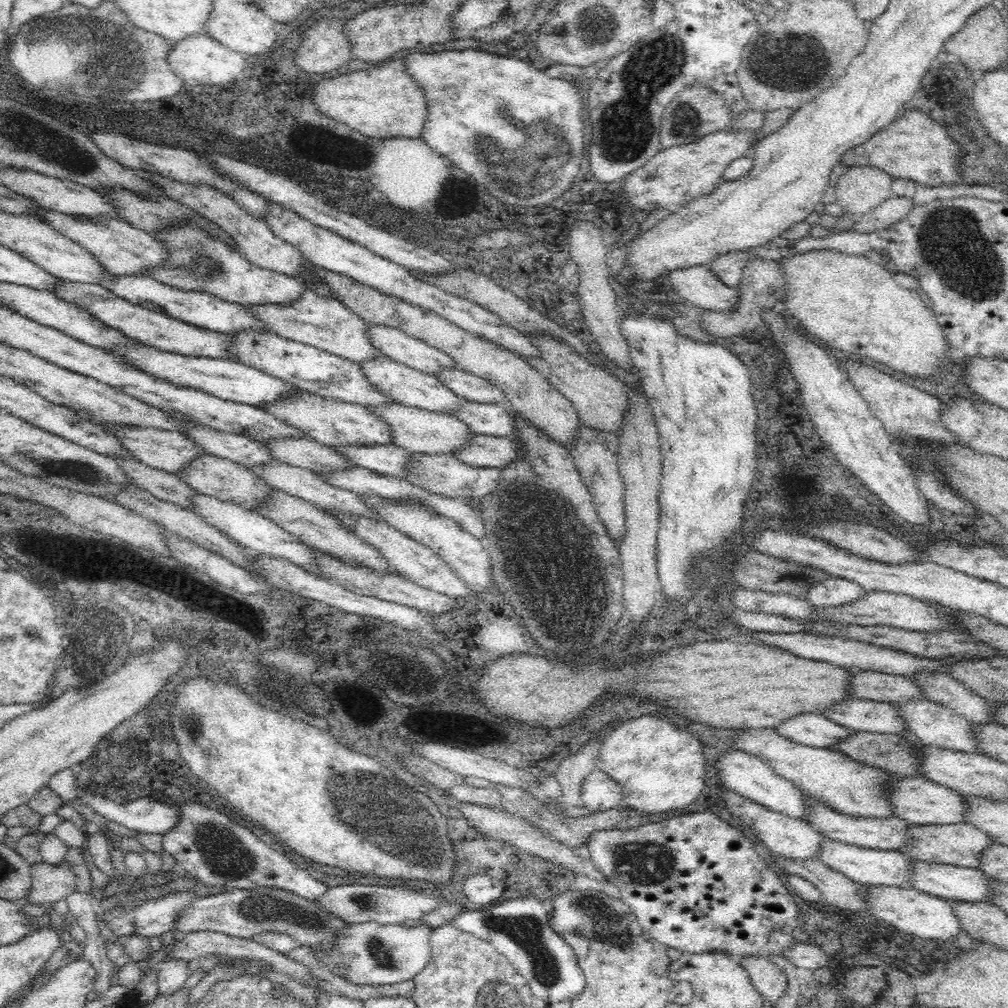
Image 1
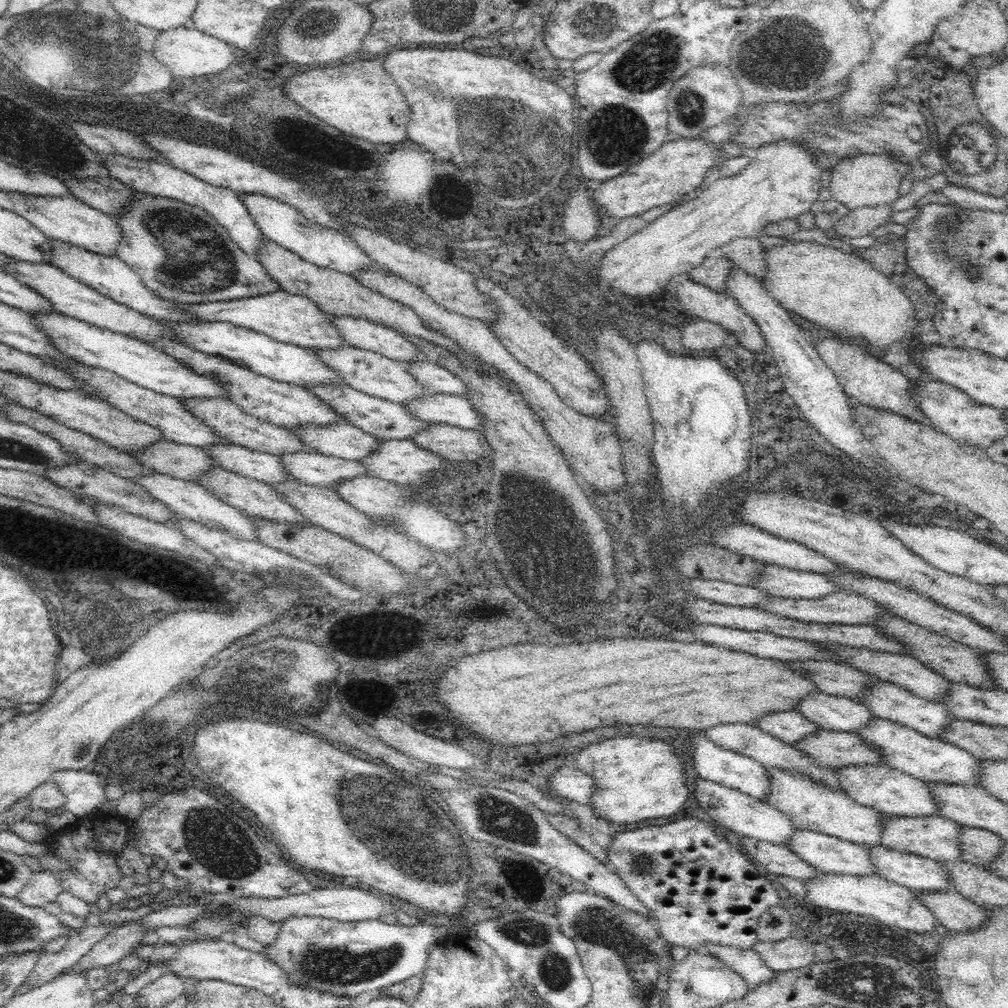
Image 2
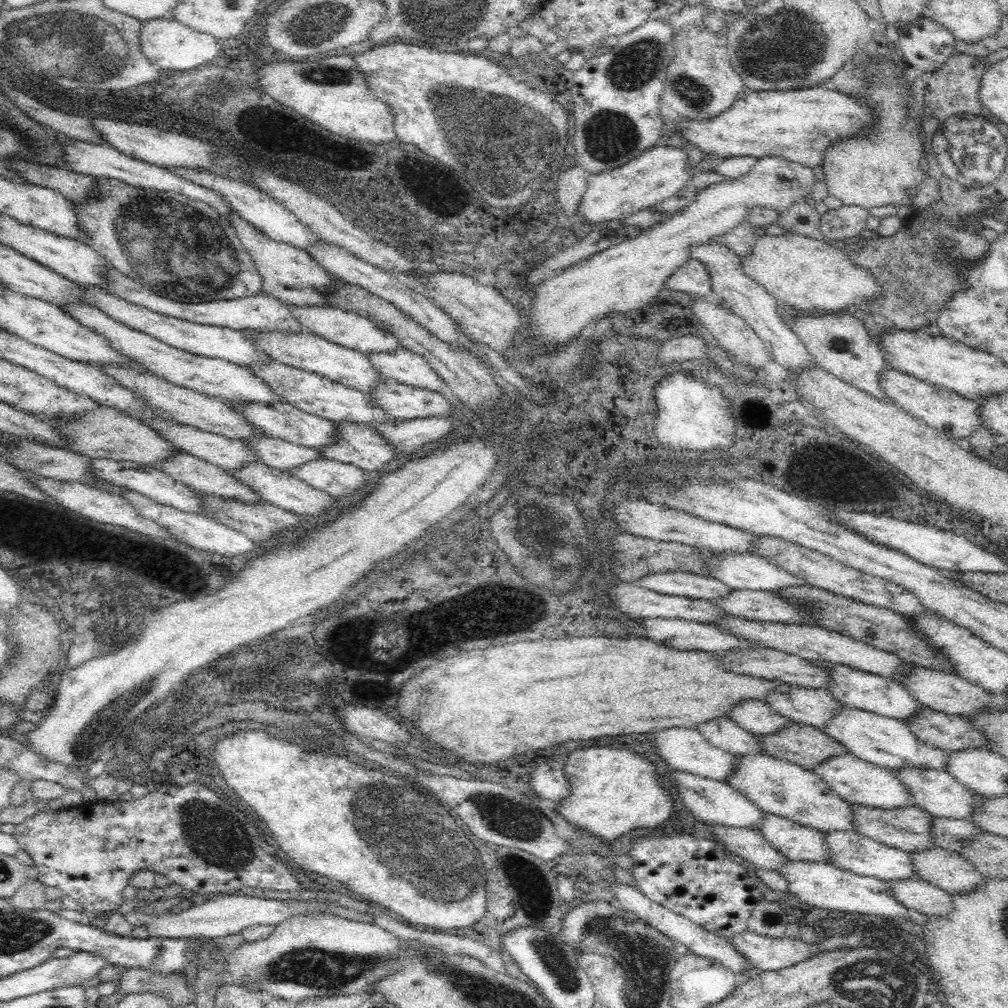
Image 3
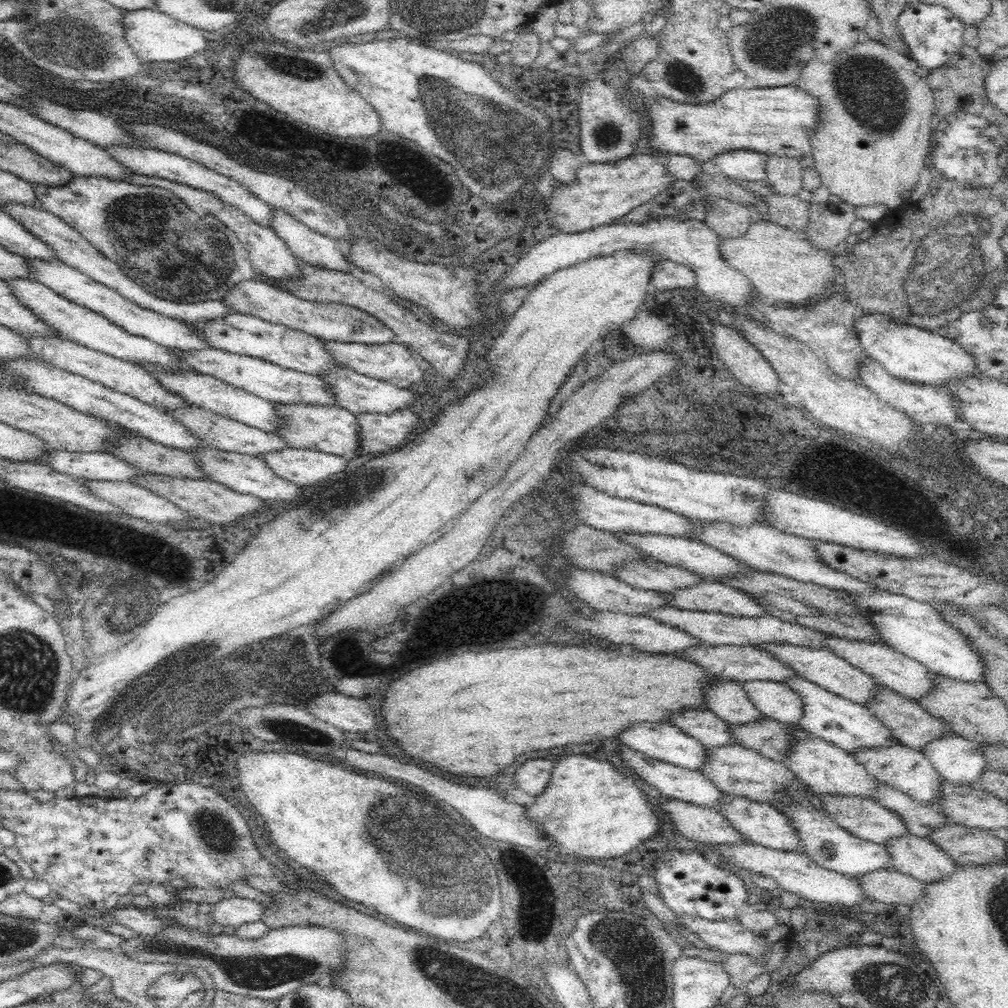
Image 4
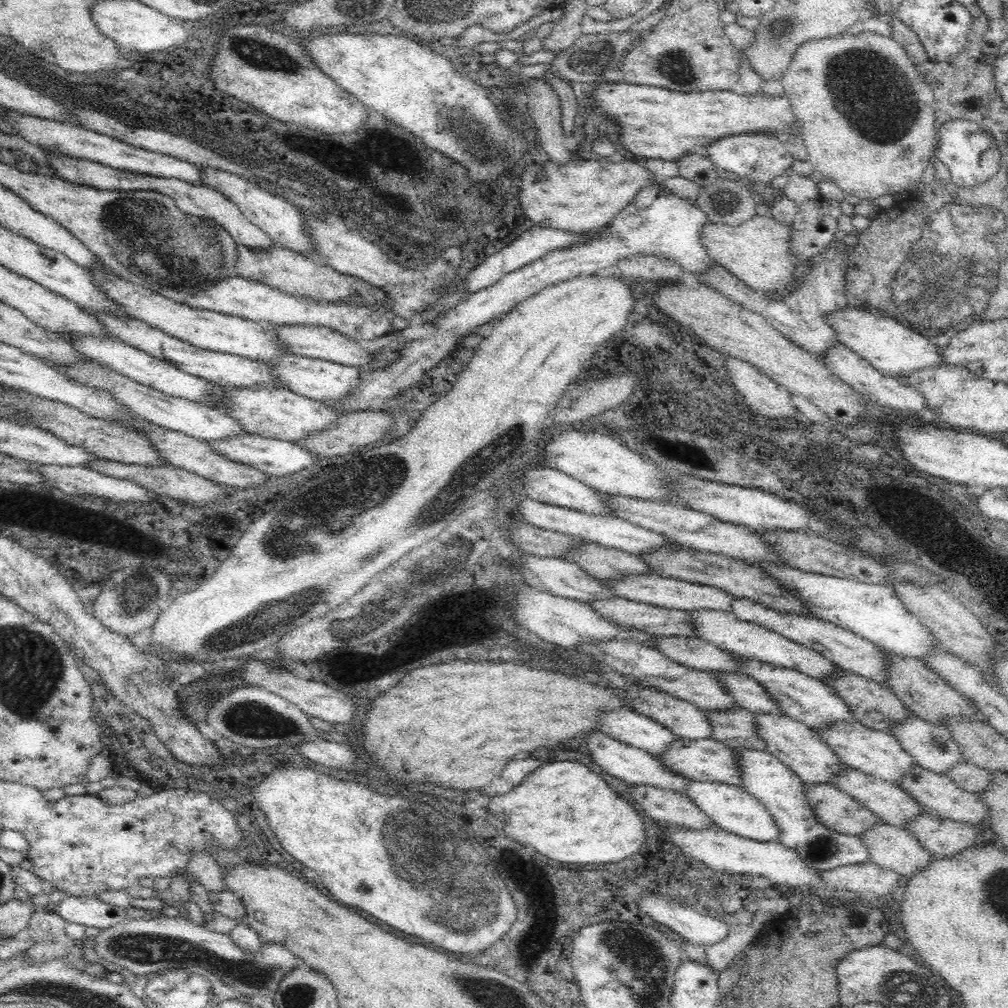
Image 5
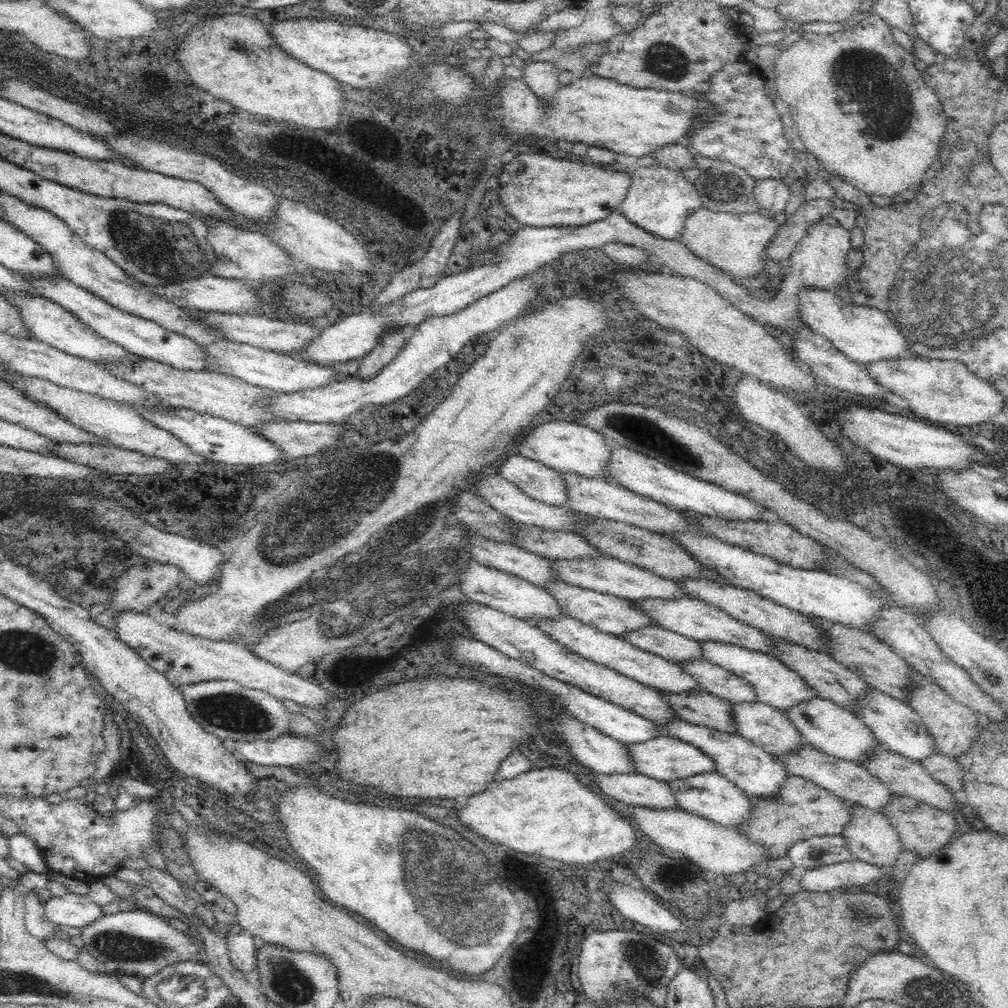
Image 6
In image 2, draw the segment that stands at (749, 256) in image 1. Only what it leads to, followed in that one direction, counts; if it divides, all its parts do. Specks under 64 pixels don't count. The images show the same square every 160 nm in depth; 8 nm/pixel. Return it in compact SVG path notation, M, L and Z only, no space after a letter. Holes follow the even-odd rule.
M706 258L702 265L689 271L688 277L694 282L702 283L714 291L726 293L728 280L734 272L734 264L726 258Z

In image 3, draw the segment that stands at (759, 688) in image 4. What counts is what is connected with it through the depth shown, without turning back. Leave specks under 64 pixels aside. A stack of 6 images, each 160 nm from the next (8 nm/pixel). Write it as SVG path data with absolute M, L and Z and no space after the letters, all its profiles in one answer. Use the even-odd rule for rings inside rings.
M786 683L767 696L767 703L794 723L820 729L826 728L846 707L828 689L802 688Z

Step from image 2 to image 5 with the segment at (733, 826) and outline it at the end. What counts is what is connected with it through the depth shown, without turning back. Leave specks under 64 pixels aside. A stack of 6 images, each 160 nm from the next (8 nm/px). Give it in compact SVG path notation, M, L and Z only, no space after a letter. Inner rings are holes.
M592 732L583 742L588 744L590 756L594 763L598 764L606 774L614 778L620 778L620 780L632 785L650 785L661 790L672 790L677 794L686 795L686 792L688 792L687 786L692 780L676 773L676 771L672 771L672 769L668 769L668 767L664 767L660 763L660 758L654 757L644 750L624 745L622 742L609 738L602 732Z

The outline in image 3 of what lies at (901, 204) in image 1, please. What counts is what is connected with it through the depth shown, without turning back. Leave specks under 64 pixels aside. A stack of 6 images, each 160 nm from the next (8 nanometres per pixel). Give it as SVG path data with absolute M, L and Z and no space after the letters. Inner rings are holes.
M842 205L838 210L830 209L821 216L820 228L826 238L844 240L850 236L858 236L865 230L870 216L869 209Z

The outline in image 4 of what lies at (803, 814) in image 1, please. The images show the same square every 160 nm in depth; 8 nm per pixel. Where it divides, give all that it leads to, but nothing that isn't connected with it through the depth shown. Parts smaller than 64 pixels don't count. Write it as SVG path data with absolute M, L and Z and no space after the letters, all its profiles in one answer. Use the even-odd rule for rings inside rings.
M656 722L656 724L634 724L628 730L620 732L618 738L622 744L660 762L664 762L672 766L680 766L688 770L696 770L702 772L702 766L708 764L708 748L700 744L696 738L685 734L671 723Z

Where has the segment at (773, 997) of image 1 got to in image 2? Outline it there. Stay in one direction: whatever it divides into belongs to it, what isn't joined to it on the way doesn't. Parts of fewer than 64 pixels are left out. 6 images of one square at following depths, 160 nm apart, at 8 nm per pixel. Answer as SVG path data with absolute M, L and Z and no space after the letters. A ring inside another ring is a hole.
M712 945L702 946L702 951L712 953L719 958L728 968L734 970L744 978L750 991L757 986L771 981L777 971L770 968L770 965L753 948L744 950L733 946Z

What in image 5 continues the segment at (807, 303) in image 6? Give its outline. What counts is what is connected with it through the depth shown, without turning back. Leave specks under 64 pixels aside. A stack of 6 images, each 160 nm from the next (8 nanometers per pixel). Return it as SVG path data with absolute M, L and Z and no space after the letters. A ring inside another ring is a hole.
M849 306L844 310L838 310L836 314L830 314L826 321L830 327L835 328L839 342L858 353L882 374L909 377L917 370L934 369L940 364L946 364L941 348L935 344L934 339L904 326L884 311L872 307L854 309Z

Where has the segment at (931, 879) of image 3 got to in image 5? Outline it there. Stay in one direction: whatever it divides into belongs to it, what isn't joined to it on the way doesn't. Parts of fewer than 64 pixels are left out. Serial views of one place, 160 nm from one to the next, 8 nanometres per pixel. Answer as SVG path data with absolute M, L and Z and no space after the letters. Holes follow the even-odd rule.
M880 823L860 837L867 846L870 861L908 880L914 874L924 872L934 860L907 828Z

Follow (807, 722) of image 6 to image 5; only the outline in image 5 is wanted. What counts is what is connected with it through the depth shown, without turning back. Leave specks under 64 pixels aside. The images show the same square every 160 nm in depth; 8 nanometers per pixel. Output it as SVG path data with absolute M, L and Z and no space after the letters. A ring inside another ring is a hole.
M859 721L854 724L841 724L840 722L832 724L832 726L822 729L818 737L834 750L836 756L846 767L893 785L898 785L900 779L908 778L912 774L912 770L918 766L914 763L912 756L902 749L898 740L891 734L867 728Z

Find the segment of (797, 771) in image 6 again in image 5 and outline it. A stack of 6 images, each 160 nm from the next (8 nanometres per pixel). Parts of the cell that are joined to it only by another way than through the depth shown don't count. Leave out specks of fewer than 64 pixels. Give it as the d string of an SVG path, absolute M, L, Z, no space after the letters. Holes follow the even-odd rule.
M846 767L836 778L833 779L833 785L844 790L844 793L851 795L858 800L860 805L866 806L872 810L881 820L892 826L907 828L912 819L920 816L923 811L922 806L918 805L916 800L912 799L912 795L908 790L904 790L899 785L893 785L882 779L863 774L862 772Z

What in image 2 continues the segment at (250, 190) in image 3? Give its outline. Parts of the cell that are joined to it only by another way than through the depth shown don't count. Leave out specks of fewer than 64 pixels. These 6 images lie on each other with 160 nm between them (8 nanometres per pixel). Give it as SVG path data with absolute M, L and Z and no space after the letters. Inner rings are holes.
M240 193L239 197L246 205L252 220L256 223L256 226L259 226L259 229L267 240L287 248L287 250L294 252L297 256L306 260L306 262L310 262L321 268L348 274L352 277L358 276L362 272L370 272L370 270L381 270L387 276L392 276L392 273L388 273L386 269L382 269L354 240L346 236L343 232L324 228L302 216L294 207L264 194Z

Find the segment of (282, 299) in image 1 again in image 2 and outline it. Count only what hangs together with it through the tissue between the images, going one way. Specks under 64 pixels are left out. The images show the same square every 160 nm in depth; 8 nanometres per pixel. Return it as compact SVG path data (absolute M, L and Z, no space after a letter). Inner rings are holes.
M136 193L129 209L116 219L123 228L124 240L118 246L118 259L138 273L148 289L164 298L171 298L188 306L252 298L282 290L280 283L268 275L259 260L253 260L242 252L241 248L232 242L228 231L200 207L173 198Z

